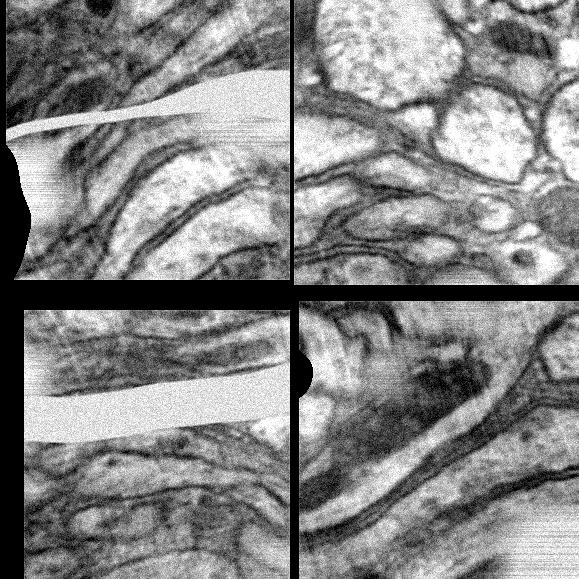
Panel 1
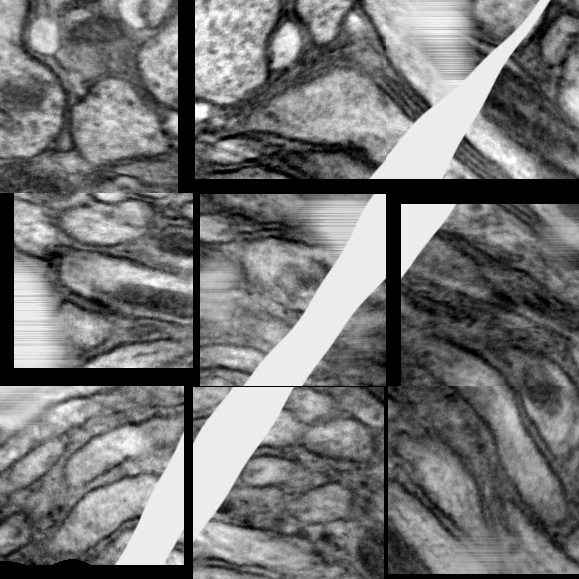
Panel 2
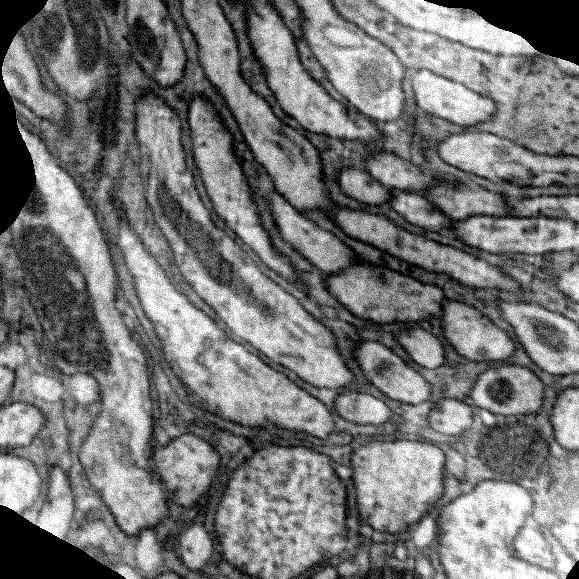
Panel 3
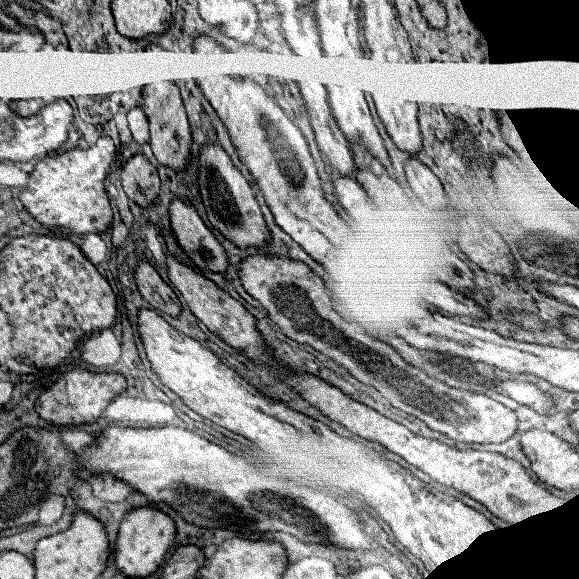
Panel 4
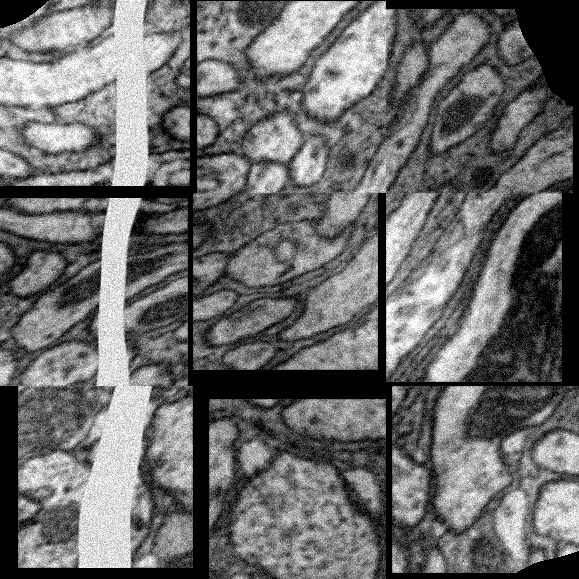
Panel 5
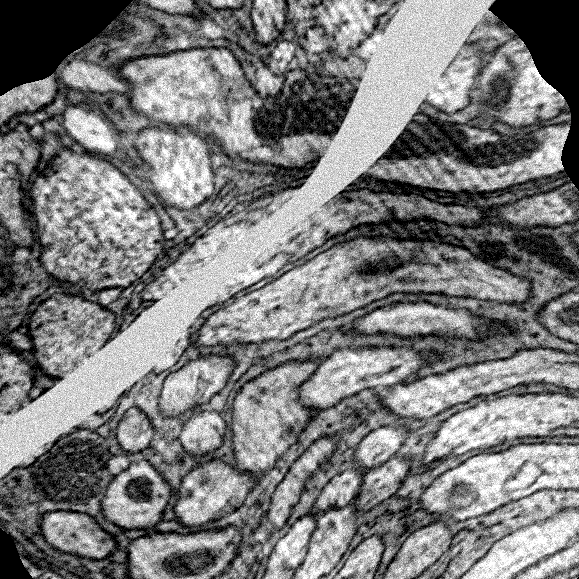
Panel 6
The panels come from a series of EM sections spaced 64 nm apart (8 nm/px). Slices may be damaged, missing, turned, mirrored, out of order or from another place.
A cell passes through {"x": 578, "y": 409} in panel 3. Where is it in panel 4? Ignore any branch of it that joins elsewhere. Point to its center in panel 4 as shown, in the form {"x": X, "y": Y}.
{"x": 137, "y": 11}

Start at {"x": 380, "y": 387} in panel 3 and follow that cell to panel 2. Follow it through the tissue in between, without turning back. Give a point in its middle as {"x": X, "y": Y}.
{"x": 260, "y": 203}

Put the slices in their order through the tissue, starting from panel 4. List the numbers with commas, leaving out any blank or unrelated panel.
4, 2, 5, 1, 6, 3

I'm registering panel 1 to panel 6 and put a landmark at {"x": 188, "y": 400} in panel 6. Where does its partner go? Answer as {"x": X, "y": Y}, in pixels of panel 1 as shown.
{"x": 427, "y": 226}

